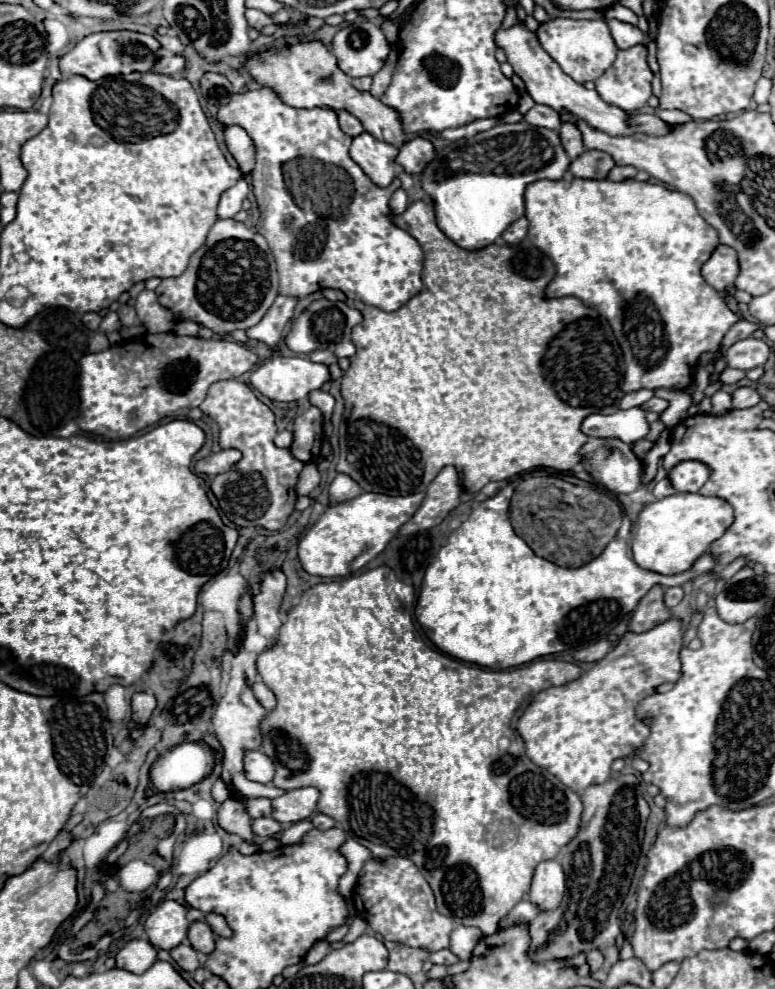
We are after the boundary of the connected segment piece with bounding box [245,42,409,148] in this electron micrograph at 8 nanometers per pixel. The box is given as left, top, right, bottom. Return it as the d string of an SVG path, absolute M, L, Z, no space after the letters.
M301 42L295 46L287 46L281 50L271 50L261 56L249 58L245 62L245 68L251 76L257 78L263 86L273 88L279 98L295 108L331 108L331 110L347 110L353 116L357 116L365 130L393 146L403 146L409 138L403 132L403 124L399 118L399 112L391 106L385 106L379 98L375 98L371 92L359 92L353 88L351 78L343 74L337 66L337 58L327 50L325 44L321 42Z

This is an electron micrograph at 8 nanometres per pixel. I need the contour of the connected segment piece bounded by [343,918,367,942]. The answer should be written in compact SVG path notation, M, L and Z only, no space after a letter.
M355 918L355 920L349 924L349 932L345 934L343 942L353 942L353 940L357 940L357 938L365 932L365 928L367 928L365 920L363 920L363 918Z

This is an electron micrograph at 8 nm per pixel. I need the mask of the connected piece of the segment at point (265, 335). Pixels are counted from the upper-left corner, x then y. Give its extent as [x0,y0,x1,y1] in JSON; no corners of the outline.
[245,296,297,348]

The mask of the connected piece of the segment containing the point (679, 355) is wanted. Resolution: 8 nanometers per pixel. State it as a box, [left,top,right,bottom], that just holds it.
[525,178,739,392]

